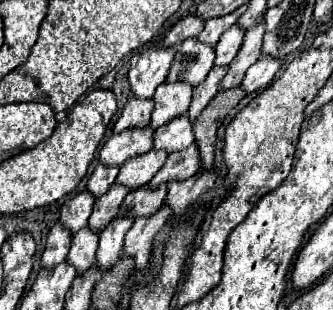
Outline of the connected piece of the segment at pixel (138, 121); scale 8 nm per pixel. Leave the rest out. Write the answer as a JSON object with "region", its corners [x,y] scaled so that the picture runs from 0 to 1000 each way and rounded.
{"region":[[[396,310],[396,316],[378,329],[378,342],[372,342],[372,355],[366,355],[360,381],[354,381],[354,394],[342,400],[342,426],[354,432],[354,426],[366,426],[366,419],[378,419],[378,413],[438,406],[438,400],[450,394],[456,348],[462,348],[462,323],[456,323],[456,316],[450,316],[450,323],[426,323],[426,316]]]}

